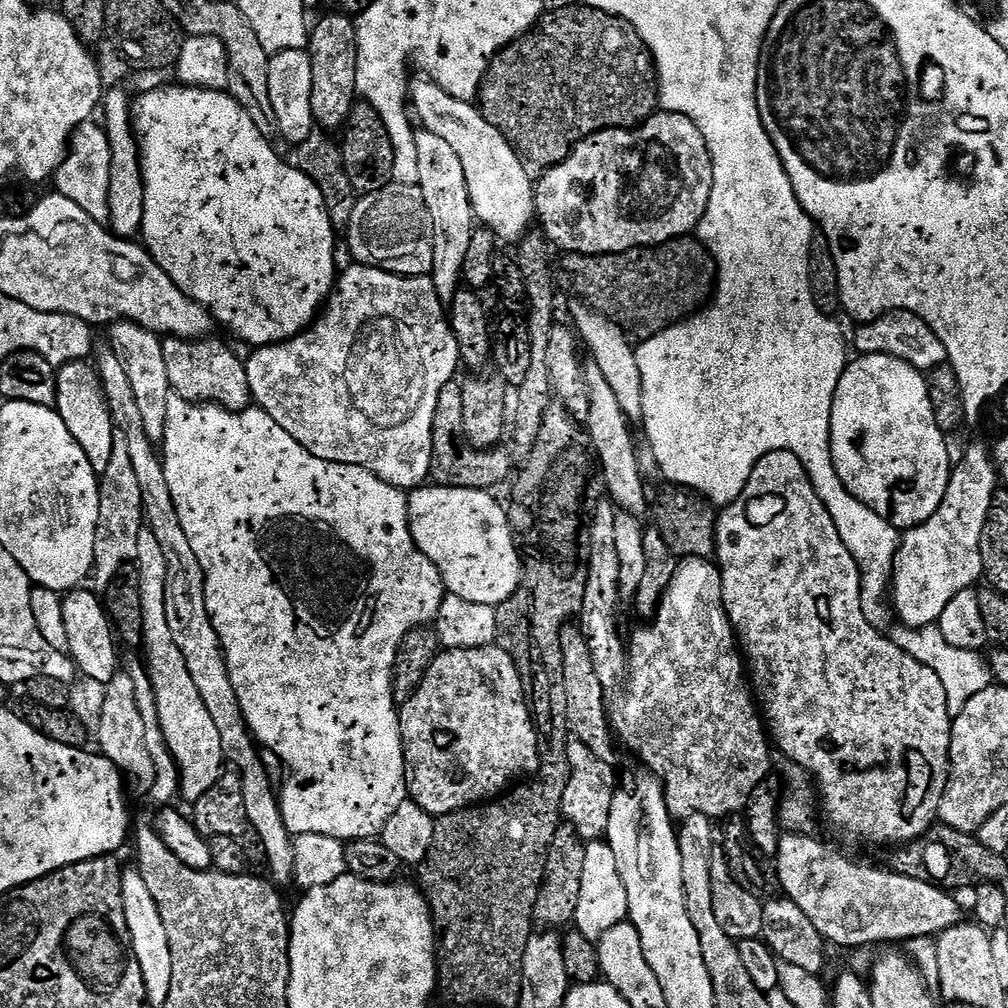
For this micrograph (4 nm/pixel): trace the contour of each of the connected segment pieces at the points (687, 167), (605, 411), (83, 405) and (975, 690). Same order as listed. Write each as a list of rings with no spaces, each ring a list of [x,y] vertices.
[[[660,116],[659,120],[647,123],[640,132],[608,132],[607,135],[594,134],[572,149],[571,154],[558,166],[554,166],[535,181],[536,214],[542,231],[553,245],[556,244],[568,254],[581,256],[610,256],[614,252],[629,252],[631,248],[651,248],[657,244],[665,244],[668,240],[677,239],[685,234],[692,234],[699,229],[700,220],[706,214],[706,206],[710,202],[712,189],[712,160],[708,156],[706,138],[694,126],[690,118],[681,119],[679,116]]]
[[[588,362],[583,365],[584,385],[588,388],[589,400],[589,418],[586,421],[586,431],[588,437],[592,439],[592,449],[596,451],[599,471],[602,473],[602,479],[607,495],[612,495],[612,500],[625,512],[633,514],[643,513],[644,503],[648,496],[644,493],[644,476],[640,473],[640,456],[636,453],[636,440],[632,437],[633,425],[630,423],[627,414],[618,406],[618,398],[614,395],[614,390],[610,390],[610,382],[606,382],[606,374],[598,370],[594,362]]]
[[[69,362],[57,369],[55,409],[66,423],[70,434],[74,435],[75,441],[82,446],[83,453],[96,475],[104,475],[113,454],[115,424],[101,388],[100,375],[91,363]]]
[[[896,626],[893,632],[890,632],[890,639],[897,644],[910,658],[918,658],[922,666],[930,666],[938,678],[942,678],[942,686],[946,689],[946,698],[948,699],[948,712],[955,717],[982,690],[986,690],[993,683],[992,670],[987,659],[983,660],[980,652],[971,652],[970,650],[958,650],[958,646],[950,646],[946,638],[942,638],[939,627],[929,626],[919,630],[914,628],[905,628]]]

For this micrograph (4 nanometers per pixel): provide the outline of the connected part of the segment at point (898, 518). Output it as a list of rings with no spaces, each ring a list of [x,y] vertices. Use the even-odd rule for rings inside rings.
[[[860,354],[855,358],[849,359],[848,366],[845,368],[842,378],[838,382],[838,390],[832,399],[832,417],[830,418],[830,443],[832,444],[832,461],[834,470],[838,478],[844,483],[844,487],[858,502],[864,503],[866,507],[885,519],[899,530],[917,528],[922,522],[926,522],[942,506],[942,498],[946,498],[946,486],[952,477],[954,467],[954,456],[948,453],[946,433],[938,428],[935,421],[934,406],[931,405],[930,390],[925,373],[919,368],[915,368],[910,362],[902,358],[894,358],[890,354],[870,354],[869,356]]]

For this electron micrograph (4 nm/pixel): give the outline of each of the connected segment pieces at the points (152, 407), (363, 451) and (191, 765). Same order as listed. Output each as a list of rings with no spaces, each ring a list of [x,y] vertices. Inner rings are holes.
[[[117,320],[109,325],[110,337],[108,343],[115,352],[122,366],[125,367],[126,378],[133,387],[134,398],[137,399],[138,411],[141,413],[142,426],[146,436],[155,444],[163,443],[165,430],[169,427],[170,398],[172,391],[169,386],[169,375],[166,360],[162,353],[163,341],[155,333],[138,326],[132,320]]]
[[[355,262],[349,263],[349,268],[339,273],[338,279],[334,285],[334,291],[331,296],[328,297],[326,303],[323,305],[322,311],[317,315],[314,323],[307,330],[300,333],[299,336],[295,336],[293,340],[284,340],[281,344],[266,344],[255,349],[256,352],[249,360],[246,360],[244,369],[246,370],[246,378],[248,379],[248,385],[252,391],[252,399],[259,407],[264,409],[266,414],[270,414],[270,418],[274,418],[274,422],[278,422],[278,426],[282,426],[282,430],[286,430],[286,434],[293,436],[298,443],[307,450],[310,454],[314,454],[318,458],[323,460],[329,460],[330,462],[338,462],[339,464],[353,464],[359,468],[365,468],[370,470],[378,478],[382,478],[388,484],[394,485],[394,487],[401,490],[411,490],[421,487],[429,479],[432,471],[432,457],[434,455],[434,443],[432,444],[432,429],[434,429],[434,423],[427,420],[411,420],[411,424],[408,424],[407,428],[388,427],[387,424],[380,424],[380,421],[375,420],[373,422],[372,416],[364,410],[364,408],[358,408],[356,410],[356,400],[346,396],[346,391],[353,393],[355,391],[355,385],[351,383],[352,376],[350,373],[351,366],[353,364],[354,356],[354,340],[358,336],[358,330],[360,330],[360,324],[362,324],[362,330],[368,332],[368,322],[372,322],[372,328],[374,328],[374,338],[370,336],[370,340],[374,340],[374,344],[370,344],[368,340],[368,334],[366,334],[366,344],[368,346],[376,346],[376,354],[380,352],[390,352],[394,350],[394,346],[402,346],[404,342],[404,336],[408,336],[408,340],[412,342],[414,348],[418,348],[420,356],[422,356],[422,362],[426,366],[426,374],[430,376],[428,380],[438,380],[434,384],[430,384],[428,388],[430,390],[446,390],[449,387],[449,383],[452,380],[452,375],[456,372],[456,367],[461,367],[462,361],[460,358],[460,351],[458,350],[458,342],[454,338],[452,329],[448,327],[448,318],[446,315],[446,304],[440,300],[438,294],[435,292],[435,284],[432,281],[431,275],[427,276],[395,276],[393,272],[384,272],[381,268],[372,268],[368,264],[358,264]]]
[[[147,526],[138,534],[134,568],[137,568],[142,598],[142,656],[157,699],[158,722],[179,772],[179,795],[185,796],[188,802],[195,802],[218,782],[226,768],[226,757],[218,726],[214,726],[214,718],[210,718],[210,710],[206,710],[206,702],[202,702],[202,694],[198,694],[198,686],[194,686],[194,678],[190,678],[186,658],[182,658],[182,650],[178,650],[174,634],[170,634],[170,625],[166,623],[166,554],[162,554],[162,545]]]

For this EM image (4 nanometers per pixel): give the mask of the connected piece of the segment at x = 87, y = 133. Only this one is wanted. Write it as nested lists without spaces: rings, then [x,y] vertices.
[[[95,119],[87,120],[73,130],[68,139],[68,151],[58,166],[54,177],[55,191],[61,196],[70,198],[70,202],[82,206],[90,218],[99,224],[108,224],[110,210],[110,138],[103,123]]]

